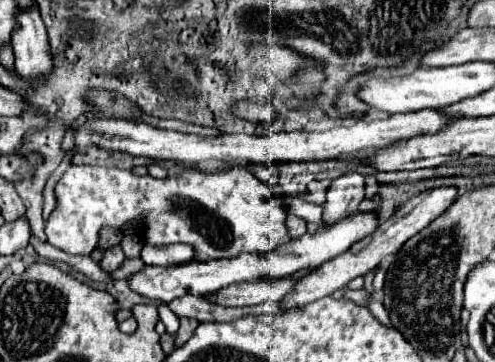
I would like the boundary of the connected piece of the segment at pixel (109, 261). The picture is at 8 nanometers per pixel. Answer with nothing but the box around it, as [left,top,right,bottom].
[100,246,124,272]

